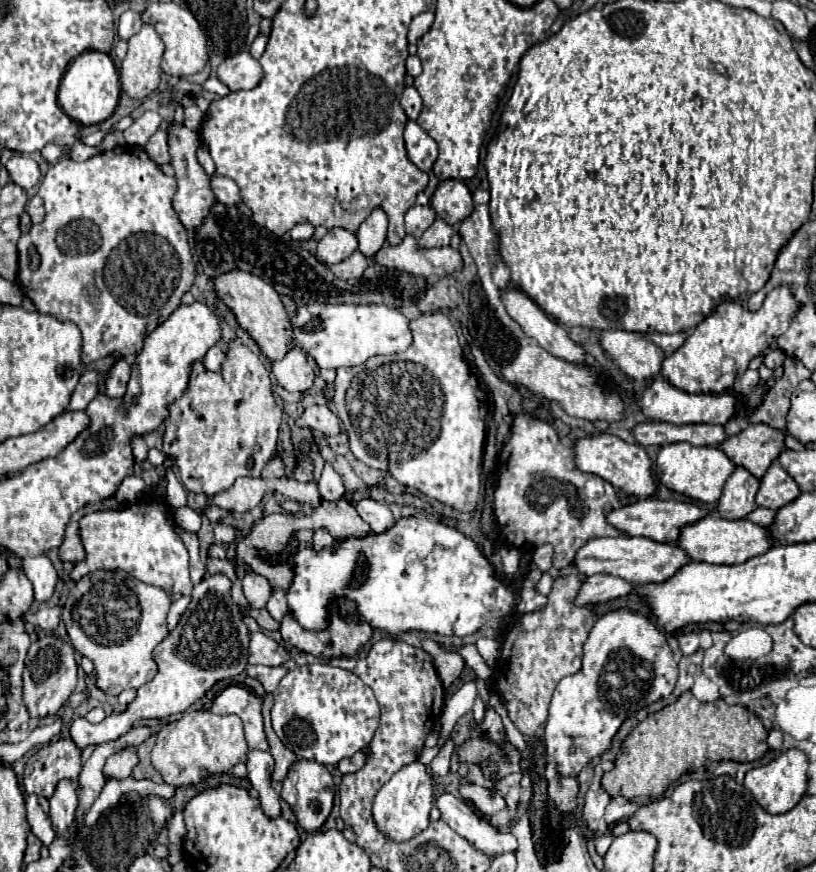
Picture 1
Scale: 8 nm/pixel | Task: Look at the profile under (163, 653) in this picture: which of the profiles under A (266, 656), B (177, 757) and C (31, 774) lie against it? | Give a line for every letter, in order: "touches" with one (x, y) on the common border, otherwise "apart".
A: touches (247, 648)
B: touches (176, 716)
C: touches (74, 743)

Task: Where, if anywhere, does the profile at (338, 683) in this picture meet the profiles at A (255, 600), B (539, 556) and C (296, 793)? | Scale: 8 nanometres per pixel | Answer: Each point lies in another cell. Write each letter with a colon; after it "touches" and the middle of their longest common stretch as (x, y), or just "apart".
A: apart
B: apart
C: touches (314, 761)

